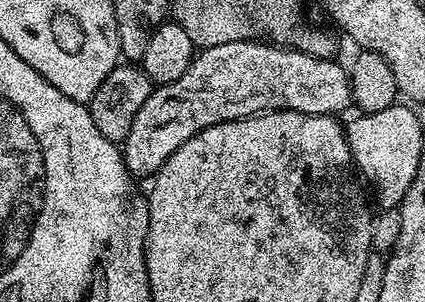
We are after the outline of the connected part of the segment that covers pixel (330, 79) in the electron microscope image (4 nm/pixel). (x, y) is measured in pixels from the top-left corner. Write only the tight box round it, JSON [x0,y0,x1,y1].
[121,40,352,180]

